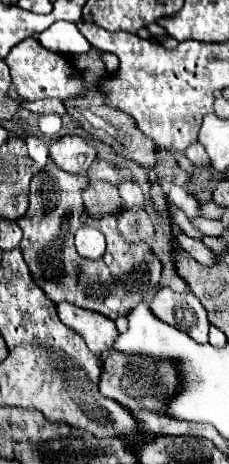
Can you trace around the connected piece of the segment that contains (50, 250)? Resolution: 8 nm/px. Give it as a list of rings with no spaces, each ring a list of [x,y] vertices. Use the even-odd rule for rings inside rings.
[[[48,163],[42,171],[32,177],[30,183],[30,207],[18,225],[24,233],[20,241],[20,249],[24,261],[36,281],[36,285],[52,299],[54,303],[74,303],[82,309],[90,309],[106,315],[108,319],[116,319],[120,315],[128,315],[132,307],[136,307],[148,293],[156,289],[162,273],[162,265],[152,249],[144,243],[126,241],[126,255],[112,255],[112,263],[106,259],[90,261],[76,253],[74,233],[78,229],[78,215],[86,215],[82,203],[82,191],[88,187],[86,175],[72,175],[62,169],[52,169],[54,163]],[[88,275],[88,285],[82,281]]]

